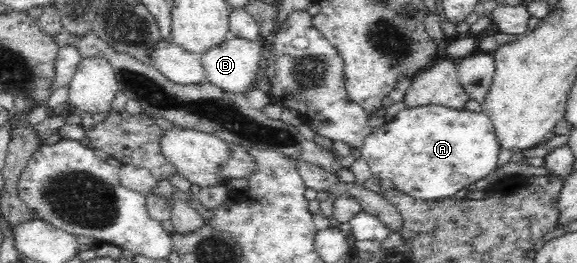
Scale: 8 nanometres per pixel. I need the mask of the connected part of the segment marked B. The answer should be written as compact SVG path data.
M229 36L225 41L221 41L221 45L213 45L211 49L205 49L205 53L200 54L201 63L205 68L205 78L226 93L246 94L256 81L266 51L267 49L263 49L257 40L249 41L244 37Z

